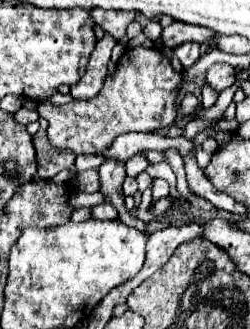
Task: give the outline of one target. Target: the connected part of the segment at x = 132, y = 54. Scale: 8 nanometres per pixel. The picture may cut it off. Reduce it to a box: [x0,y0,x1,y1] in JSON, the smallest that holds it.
[36,47,182,155]

